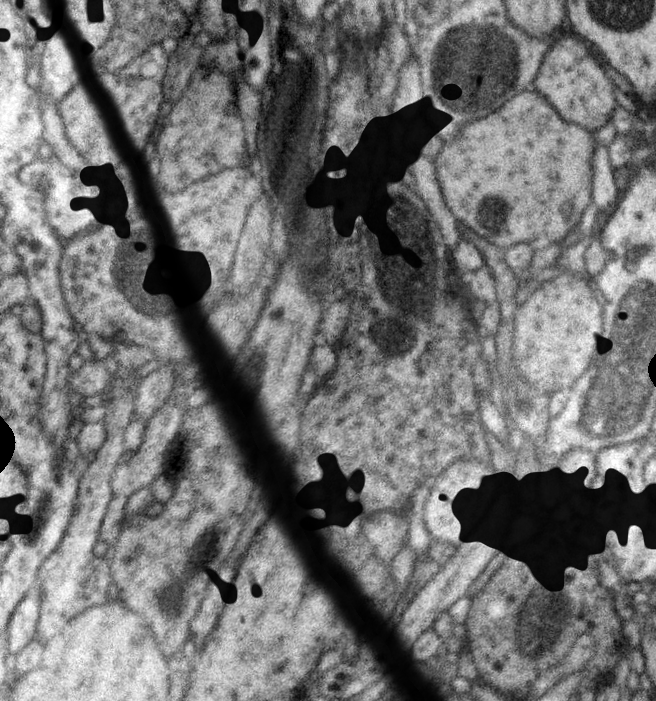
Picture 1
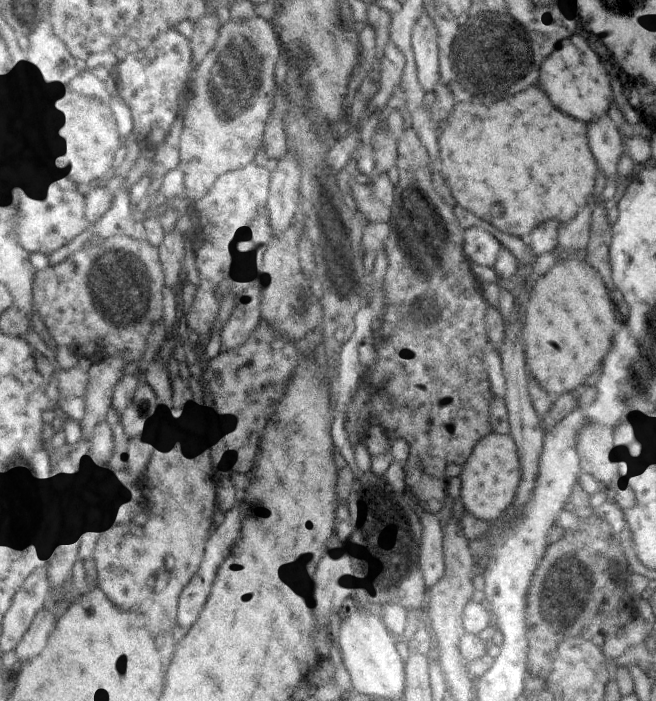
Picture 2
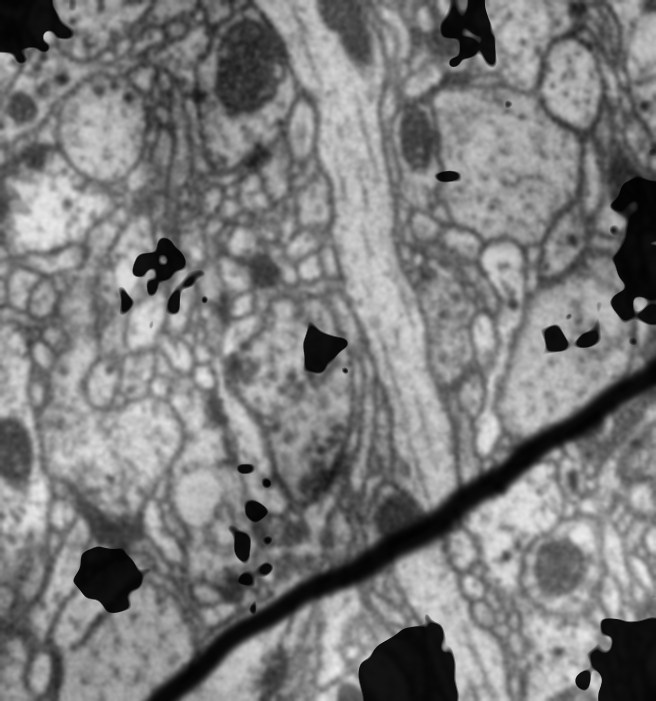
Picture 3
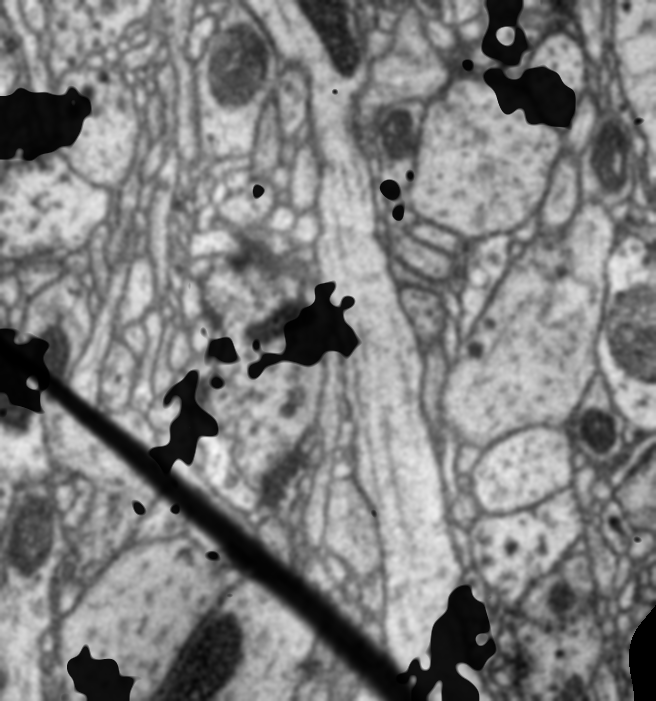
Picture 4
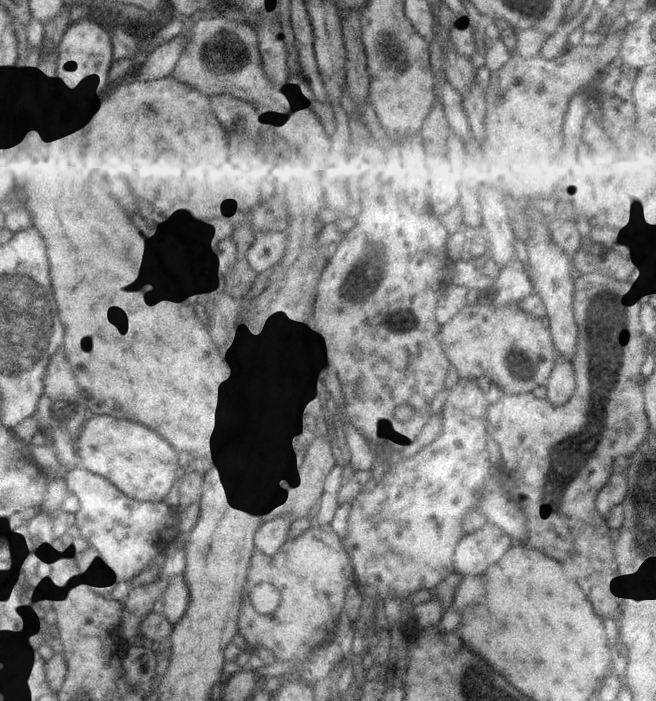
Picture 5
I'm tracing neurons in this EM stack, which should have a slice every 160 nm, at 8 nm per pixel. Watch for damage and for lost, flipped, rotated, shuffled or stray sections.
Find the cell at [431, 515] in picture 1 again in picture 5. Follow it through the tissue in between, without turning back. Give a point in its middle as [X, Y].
[143, 466]

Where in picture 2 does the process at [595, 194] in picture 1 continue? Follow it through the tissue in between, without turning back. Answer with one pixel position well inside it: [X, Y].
[604, 140]

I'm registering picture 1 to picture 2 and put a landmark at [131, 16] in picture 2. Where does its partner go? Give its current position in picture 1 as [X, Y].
[110, 28]

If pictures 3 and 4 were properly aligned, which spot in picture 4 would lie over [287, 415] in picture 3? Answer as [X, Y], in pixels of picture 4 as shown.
[253, 427]

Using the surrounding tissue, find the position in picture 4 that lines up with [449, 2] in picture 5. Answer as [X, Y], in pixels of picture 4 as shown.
[182, 11]

